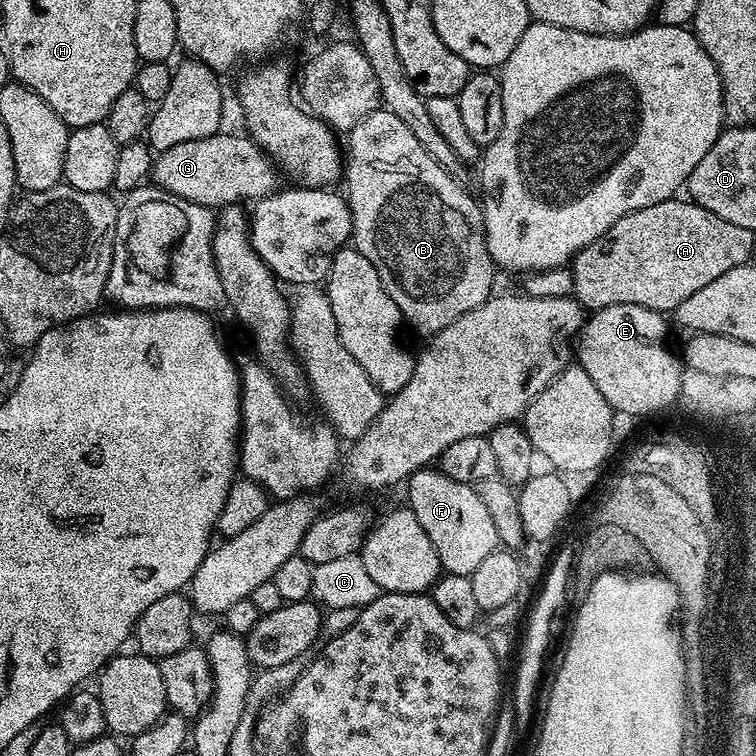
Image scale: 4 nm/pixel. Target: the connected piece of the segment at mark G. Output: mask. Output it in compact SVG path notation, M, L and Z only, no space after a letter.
M221 130L213 136L194 138L194 142L178 142L178 146L170 146L155 157L150 180L155 187L166 190L178 198L186 198L186 202L201 204L213 210L223 210L230 204L243 205L244 200L255 202L264 196L277 191L276 176L278 169L271 156L263 148L253 142L247 134L235 136L232 132Z

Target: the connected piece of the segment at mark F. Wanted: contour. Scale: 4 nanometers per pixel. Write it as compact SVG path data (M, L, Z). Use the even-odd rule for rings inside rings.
M429 466L419 468L409 476L407 488L407 507L411 508L414 518L418 518L422 530L426 530L426 538L434 542L434 550L445 573L471 577L472 572L478 570L478 565L489 554L497 551L494 522L473 485L454 482L454 478L450 478L445 472Z

